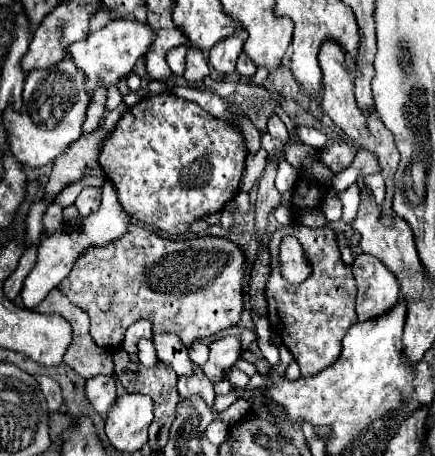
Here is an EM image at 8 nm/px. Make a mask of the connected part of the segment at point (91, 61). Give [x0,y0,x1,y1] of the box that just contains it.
[65,18,153,102]

